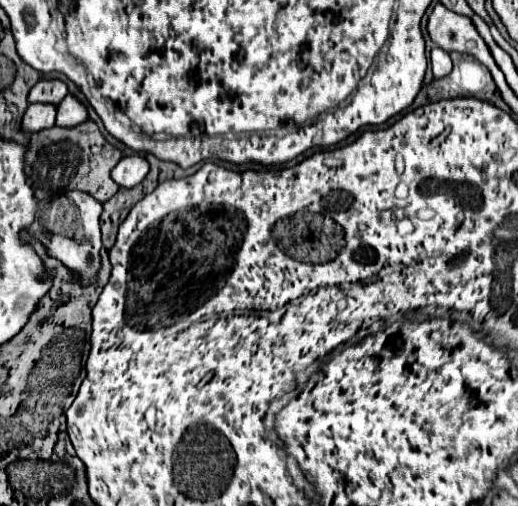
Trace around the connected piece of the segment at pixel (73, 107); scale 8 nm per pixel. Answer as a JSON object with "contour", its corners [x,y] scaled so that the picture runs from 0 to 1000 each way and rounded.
{"contour":[[[141,186],[110,206],[110,249],[149,249],[168,237],[168,213]]]}

